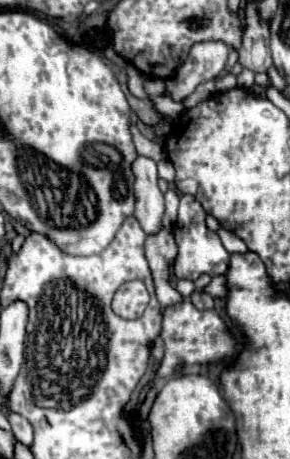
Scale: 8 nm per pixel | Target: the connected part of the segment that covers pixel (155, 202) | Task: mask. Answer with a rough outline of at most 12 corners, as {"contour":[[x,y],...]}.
{"contour":[[139,155],[135,217],[147,235],[161,229],[165,211],[157,163]]}

